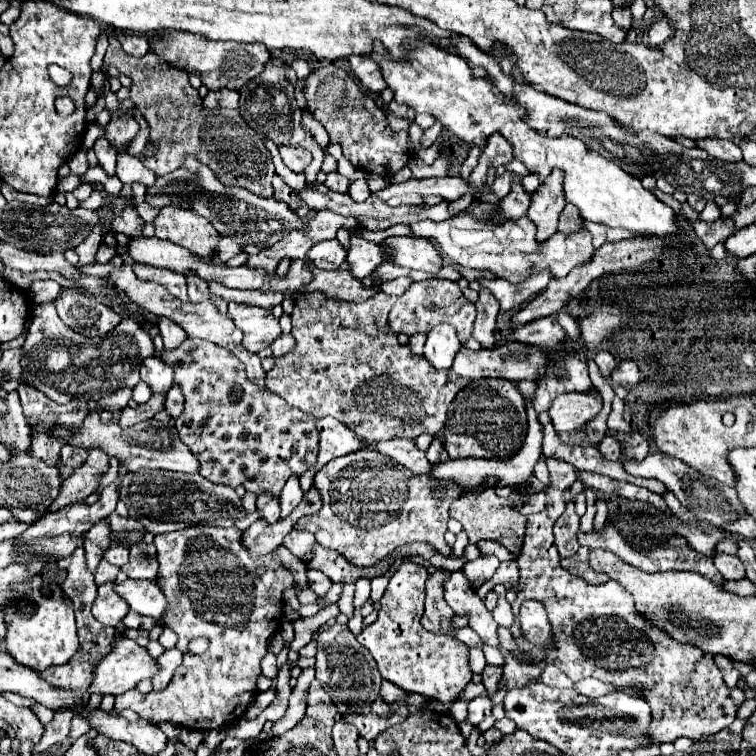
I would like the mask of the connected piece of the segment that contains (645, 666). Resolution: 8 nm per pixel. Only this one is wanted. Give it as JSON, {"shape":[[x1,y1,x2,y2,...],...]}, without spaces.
{"shape":[[546,457,546,465,552,479,552,487,546,491,548,509,528,517,522,555,518,557,518,599,512,603,512,609,518,613,526,599,542,601,558,639,558,647,540,649,526,643,520,635,520,623,514,619,510,631,518,631,518,647,530,653,536,663,544,661,546,665,556,665,572,681,596,677,620,689,638,687,644,691,644,699,650,703,654,719,650,725,650,737,654,743,674,741,678,737,698,741,728,727,736,719,738,707,744,703,744,691,740,687,728,689,724,685,712,655,698,651,694,645,678,643,664,629,648,623,642,613,636,611,630,593,616,581,610,579,608,583,592,585,560,567,552,525,558,515,564,513,566,501,562,491,576,481,576,469,572,463,558,457]]}

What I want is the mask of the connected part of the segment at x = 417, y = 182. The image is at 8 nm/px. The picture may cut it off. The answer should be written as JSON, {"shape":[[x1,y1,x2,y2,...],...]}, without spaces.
{"shape":[[428,177,428,179,410,179,406,183,394,183,386,189,378,191,376,195,384,201,388,201,394,195,406,195,406,193,418,193,418,195,440,195,444,201,456,201,462,195,466,195,468,183,462,177]]}

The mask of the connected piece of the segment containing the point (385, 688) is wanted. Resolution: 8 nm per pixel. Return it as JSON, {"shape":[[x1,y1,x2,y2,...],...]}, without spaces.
{"shape":[[382,681,382,689,380,689,380,697,382,699,386,699,388,703,394,703,394,701,400,701,400,699,404,699,406,695,410,695,410,693,406,693,406,691,402,691,400,687,394,687,394,683,390,683,390,681]]}

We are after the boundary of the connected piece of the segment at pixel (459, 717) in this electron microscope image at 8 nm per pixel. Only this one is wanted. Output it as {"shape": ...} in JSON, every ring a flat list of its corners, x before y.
{"shape":[[457,701,451,705,449,713,460,724,467,717,468,704]]}

